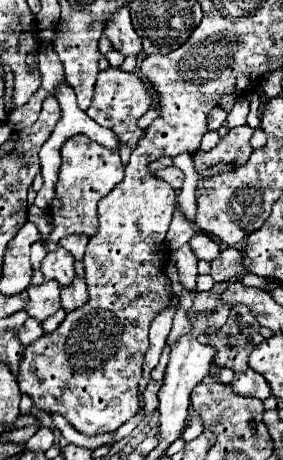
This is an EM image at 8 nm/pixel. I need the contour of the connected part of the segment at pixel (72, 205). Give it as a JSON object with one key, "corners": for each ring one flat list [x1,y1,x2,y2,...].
{"corners":[[73,135,61,147,61,169,55,187,55,199,49,205,49,215,53,219,53,233,45,241,47,251,57,247,57,241,71,233,83,233,93,237,97,233,97,203,123,179,123,165,119,153,109,151,85,135]]}

